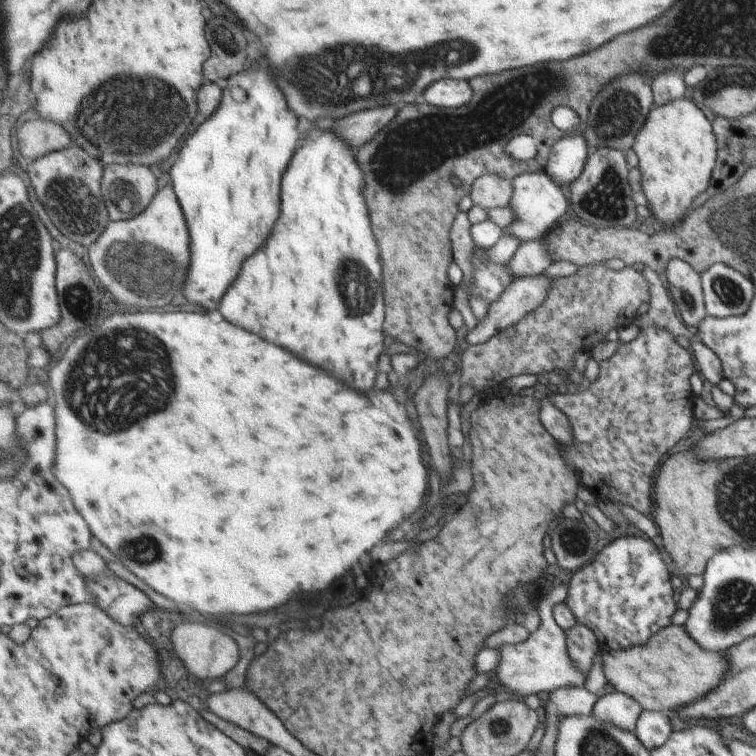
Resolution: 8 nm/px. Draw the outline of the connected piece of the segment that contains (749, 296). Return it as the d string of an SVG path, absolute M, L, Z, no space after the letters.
M716 263L699 275L708 315L722 319L746 314L751 308L755 298L754 288L740 271Z

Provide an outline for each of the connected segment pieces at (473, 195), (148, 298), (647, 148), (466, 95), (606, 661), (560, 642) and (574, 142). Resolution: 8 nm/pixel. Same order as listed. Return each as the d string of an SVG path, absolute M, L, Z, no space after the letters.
M496 174L478 176L471 184L470 198L484 210L508 207L513 195L513 183Z
M173 182L172 186L161 189L150 208L139 217L108 224L108 230L88 248L92 267L117 301L144 310L160 310L160 306L176 302L180 286L188 282L188 266L192 264L192 236L188 226Z
M682 97L661 107L654 106L634 141L632 149L638 156L641 185L648 209L668 229L682 223L680 218L692 210L694 198L706 192L711 182L717 139L712 134L712 125L694 101Z
M444 78L437 80L427 88L425 100L437 107L458 108L470 102L473 88L467 80Z
M683 625L667 626L641 645L611 651L602 648L600 654L602 670L614 691L636 699L644 711L665 714L711 692L727 670L723 652L704 650Z
M569 584L554 587L542 600L537 608L541 618L540 627L530 633L530 636L518 644L505 644L498 650L500 660L491 674L492 689L510 692L523 701L530 696L537 696L540 692L552 692L561 686L583 687L587 675L581 673L571 661L570 652L566 647L567 635L563 628L555 621L554 608L562 603L569 595Z
M569 133L552 147L544 171L559 187L571 185L581 175L589 153L582 133Z

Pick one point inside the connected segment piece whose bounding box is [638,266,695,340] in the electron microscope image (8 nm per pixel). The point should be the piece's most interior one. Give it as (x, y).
(661, 310)

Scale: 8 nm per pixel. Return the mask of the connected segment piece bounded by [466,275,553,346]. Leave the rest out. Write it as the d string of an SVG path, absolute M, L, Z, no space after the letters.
M541 275L515 278L495 301L488 304L485 317L478 319L475 328L468 331L466 344L484 346L495 334L520 322L524 316L534 310L547 297L547 290L552 283L553 280L547 280Z

